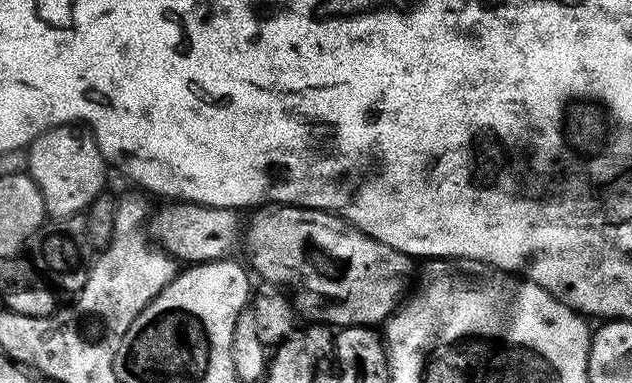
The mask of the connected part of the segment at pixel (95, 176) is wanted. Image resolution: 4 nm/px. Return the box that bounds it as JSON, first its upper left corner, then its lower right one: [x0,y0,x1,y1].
[25,123,109,219]

